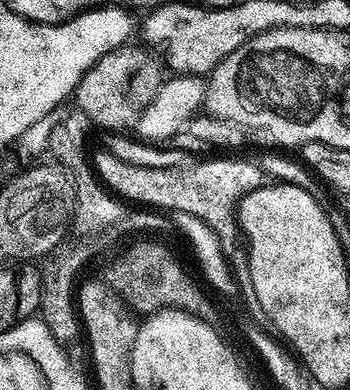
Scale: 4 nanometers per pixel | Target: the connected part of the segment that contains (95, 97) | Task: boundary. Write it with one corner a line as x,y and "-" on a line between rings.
129,42
123,48
107,52
101,60
94,62
94,66
90,66
90,70
86,70
80,85
76,87
75,107
95,127
97,124
100,130
135,129
166,81
165,65
156,61
154,53
147,52
144,48
135,48
134,45
135,43

